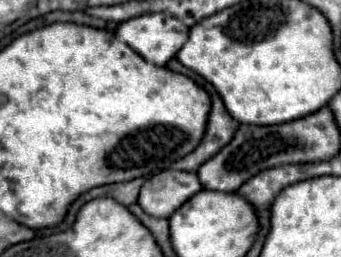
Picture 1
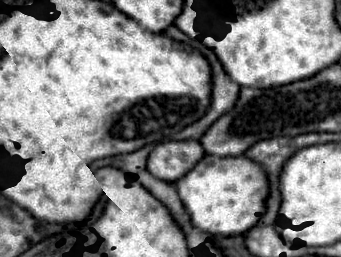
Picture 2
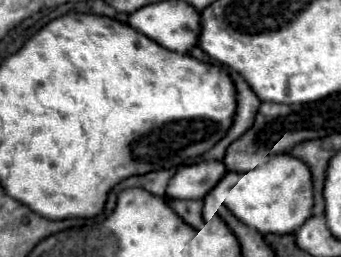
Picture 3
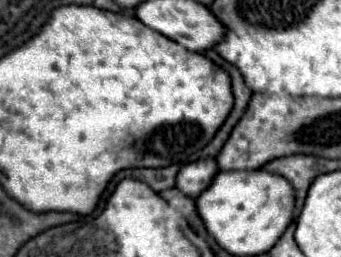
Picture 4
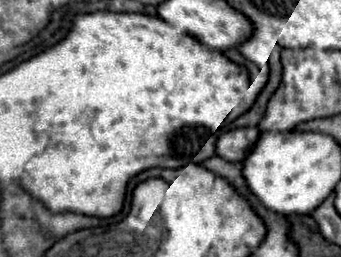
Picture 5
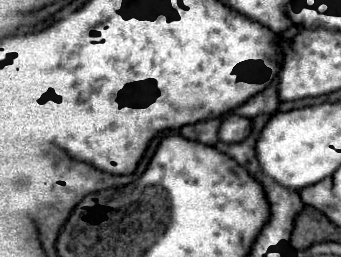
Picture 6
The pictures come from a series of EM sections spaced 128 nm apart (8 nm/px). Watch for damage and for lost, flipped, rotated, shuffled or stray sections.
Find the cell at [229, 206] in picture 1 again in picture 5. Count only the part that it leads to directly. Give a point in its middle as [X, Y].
[290, 172]

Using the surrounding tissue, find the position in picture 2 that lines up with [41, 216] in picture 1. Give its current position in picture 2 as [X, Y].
[52, 214]

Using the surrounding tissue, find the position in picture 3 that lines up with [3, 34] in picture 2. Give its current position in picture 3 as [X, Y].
[15, 58]

